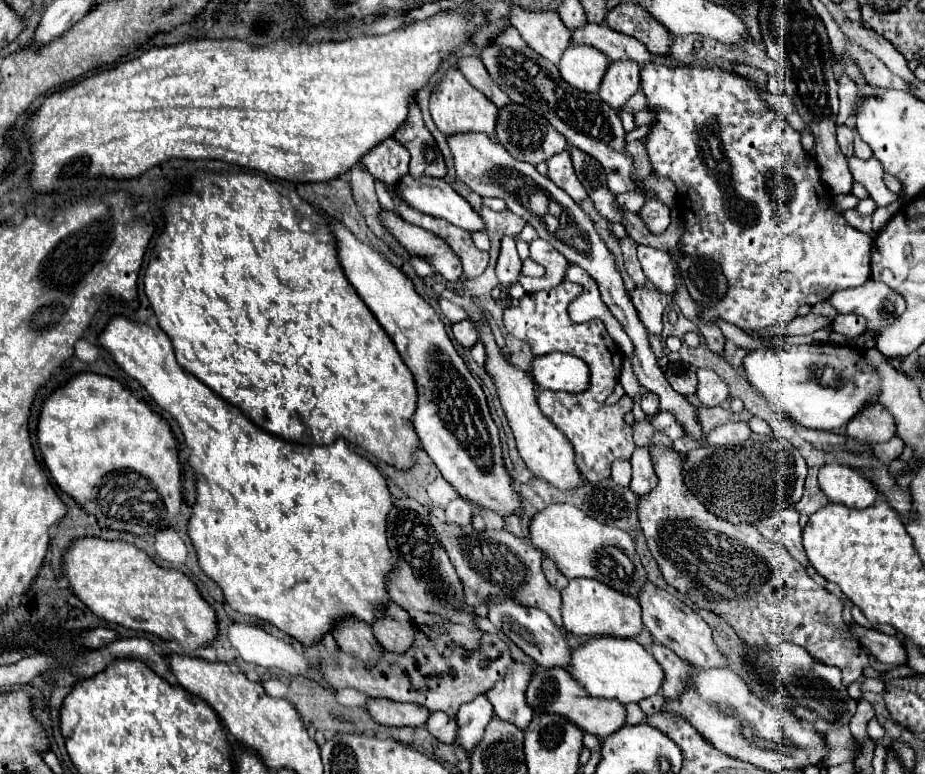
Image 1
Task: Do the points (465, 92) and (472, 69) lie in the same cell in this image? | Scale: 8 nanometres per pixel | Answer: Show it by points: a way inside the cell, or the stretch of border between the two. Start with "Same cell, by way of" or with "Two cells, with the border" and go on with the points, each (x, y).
Two cells, with the border (458, 67), (460, 72), (466, 77), (466, 80), (474, 88), (480, 90), (486, 98), (489, 98), (499, 107)

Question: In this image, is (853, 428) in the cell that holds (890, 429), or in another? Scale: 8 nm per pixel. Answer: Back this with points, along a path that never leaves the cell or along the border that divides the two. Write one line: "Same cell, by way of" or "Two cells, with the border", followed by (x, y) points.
Same cell, by way of (871, 436)

